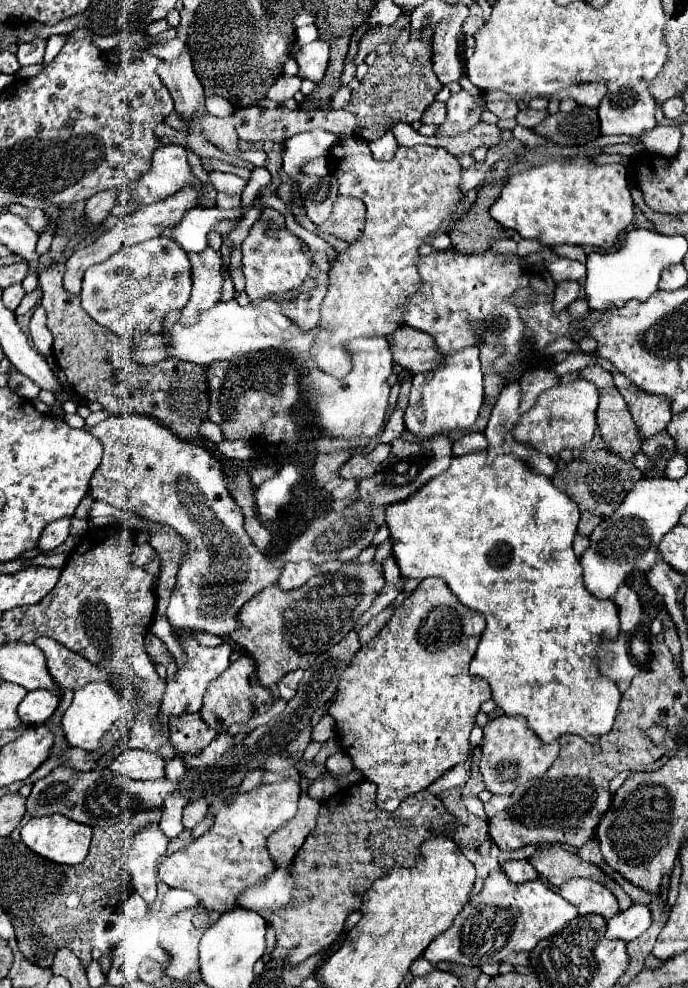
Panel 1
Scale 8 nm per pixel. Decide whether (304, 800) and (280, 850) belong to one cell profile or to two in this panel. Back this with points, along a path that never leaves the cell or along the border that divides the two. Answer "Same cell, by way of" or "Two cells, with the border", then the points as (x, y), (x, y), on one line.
Same cell, by way of (291, 840)

